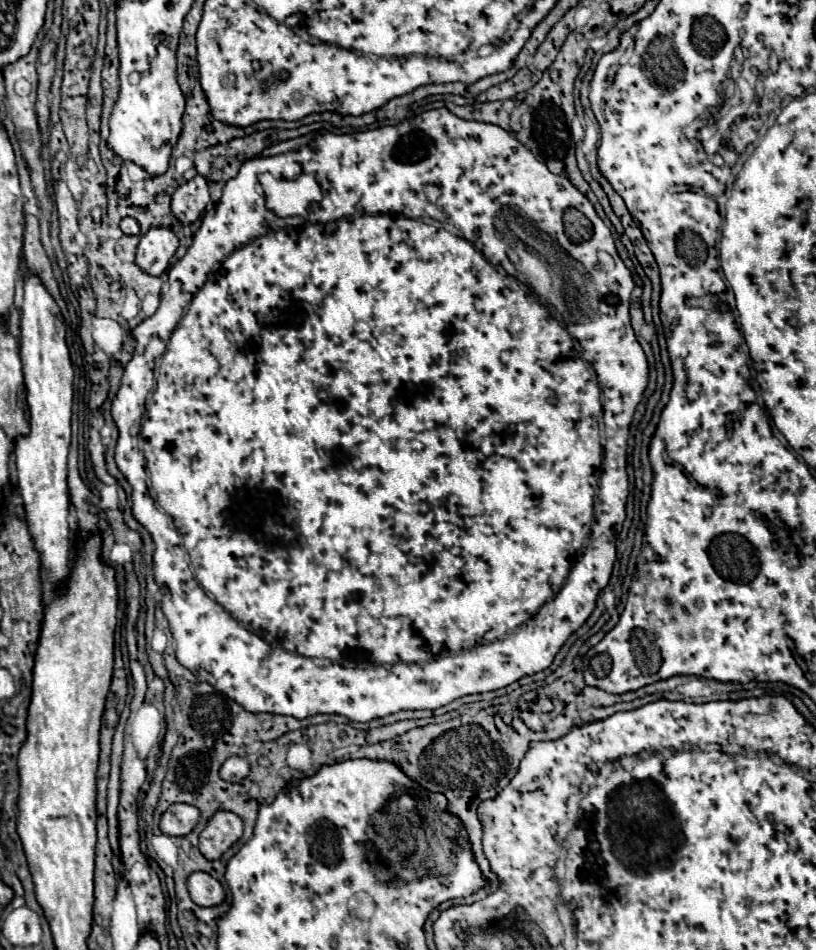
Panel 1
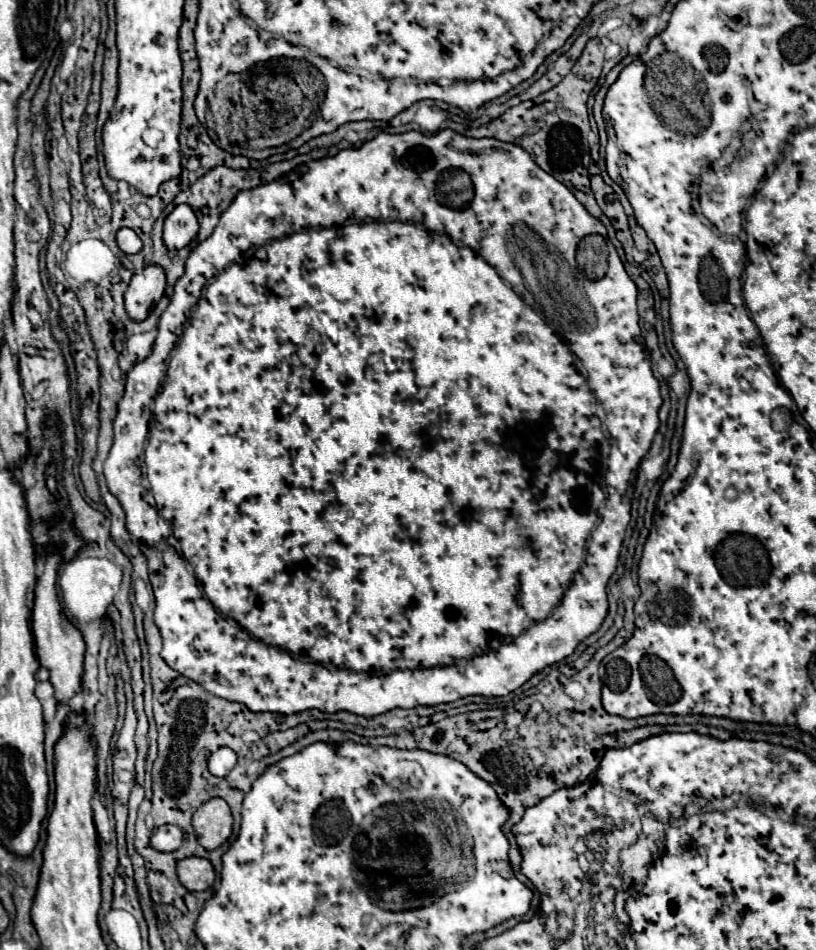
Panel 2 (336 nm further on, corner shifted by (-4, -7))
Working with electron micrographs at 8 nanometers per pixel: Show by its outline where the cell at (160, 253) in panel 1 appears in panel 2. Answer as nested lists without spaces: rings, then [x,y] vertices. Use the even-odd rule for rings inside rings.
[[[149,265],[143,271],[137,271],[131,277],[129,289],[125,291],[125,311],[127,311],[127,315],[133,321],[143,321],[153,311],[153,307],[159,303],[159,299],[163,297],[163,293],[165,293],[165,271],[161,267]]]

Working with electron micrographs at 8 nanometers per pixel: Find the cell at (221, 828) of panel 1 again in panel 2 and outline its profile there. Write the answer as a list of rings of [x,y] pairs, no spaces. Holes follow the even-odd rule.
[[[219,797],[205,801],[193,813],[193,829],[195,829],[197,841],[207,851],[217,849],[229,839],[231,825],[233,825],[233,817],[231,817],[229,805]]]

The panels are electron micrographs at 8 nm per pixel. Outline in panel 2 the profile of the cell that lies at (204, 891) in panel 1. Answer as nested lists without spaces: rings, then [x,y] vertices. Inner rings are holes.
[[[201,857],[181,859],[181,863],[177,863],[177,875],[179,875],[179,881],[189,891],[205,891],[215,881],[215,871],[211,861]]]

